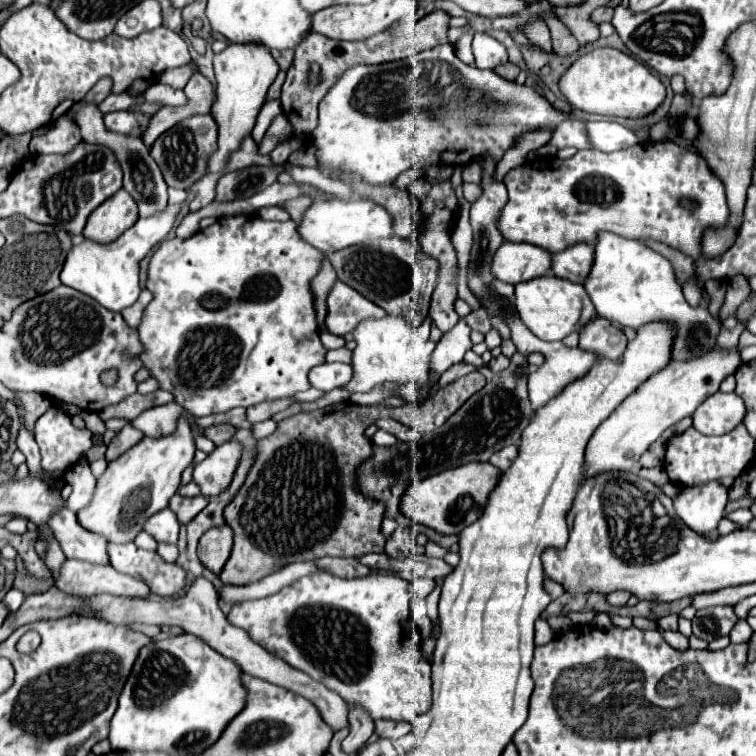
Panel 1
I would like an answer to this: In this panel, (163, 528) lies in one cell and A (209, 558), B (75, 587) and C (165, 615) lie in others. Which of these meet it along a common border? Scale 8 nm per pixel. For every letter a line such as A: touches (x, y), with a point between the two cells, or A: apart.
A: apart
B: apart
C: apart

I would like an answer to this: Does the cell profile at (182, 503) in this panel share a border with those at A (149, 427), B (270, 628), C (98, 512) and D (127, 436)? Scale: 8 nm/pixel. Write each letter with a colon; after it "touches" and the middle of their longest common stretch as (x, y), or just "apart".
A: apart
B: apart
C: touches (171, 497)
D: apart

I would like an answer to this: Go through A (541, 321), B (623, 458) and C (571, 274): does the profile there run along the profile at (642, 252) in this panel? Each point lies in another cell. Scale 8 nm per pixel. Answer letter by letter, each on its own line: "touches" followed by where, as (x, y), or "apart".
A: touches (590, 299)
B: touches (695, 358)
C: touches (591, 266)

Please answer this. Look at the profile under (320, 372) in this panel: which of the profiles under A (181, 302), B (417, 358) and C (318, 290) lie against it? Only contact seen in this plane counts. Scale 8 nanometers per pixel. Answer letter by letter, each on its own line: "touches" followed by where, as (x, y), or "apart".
A: touches (309, 372)
B: touches (352, 374)
C: apart

